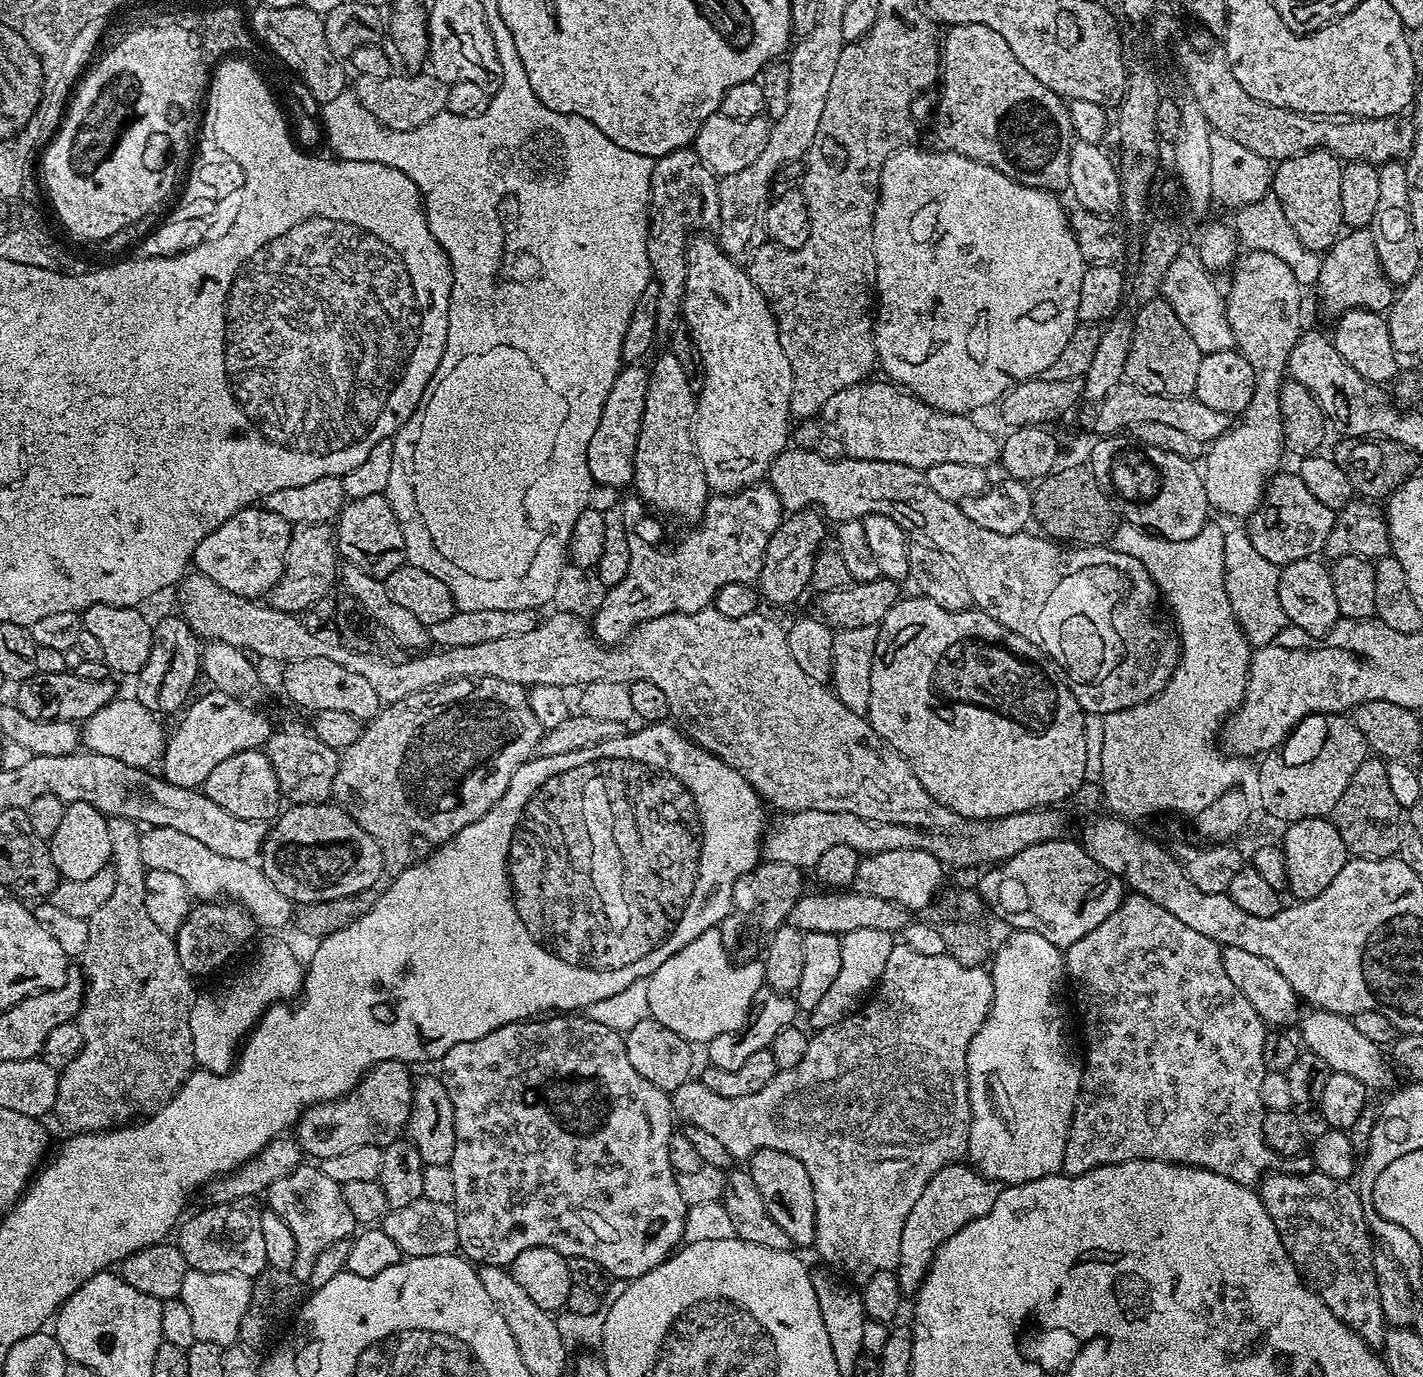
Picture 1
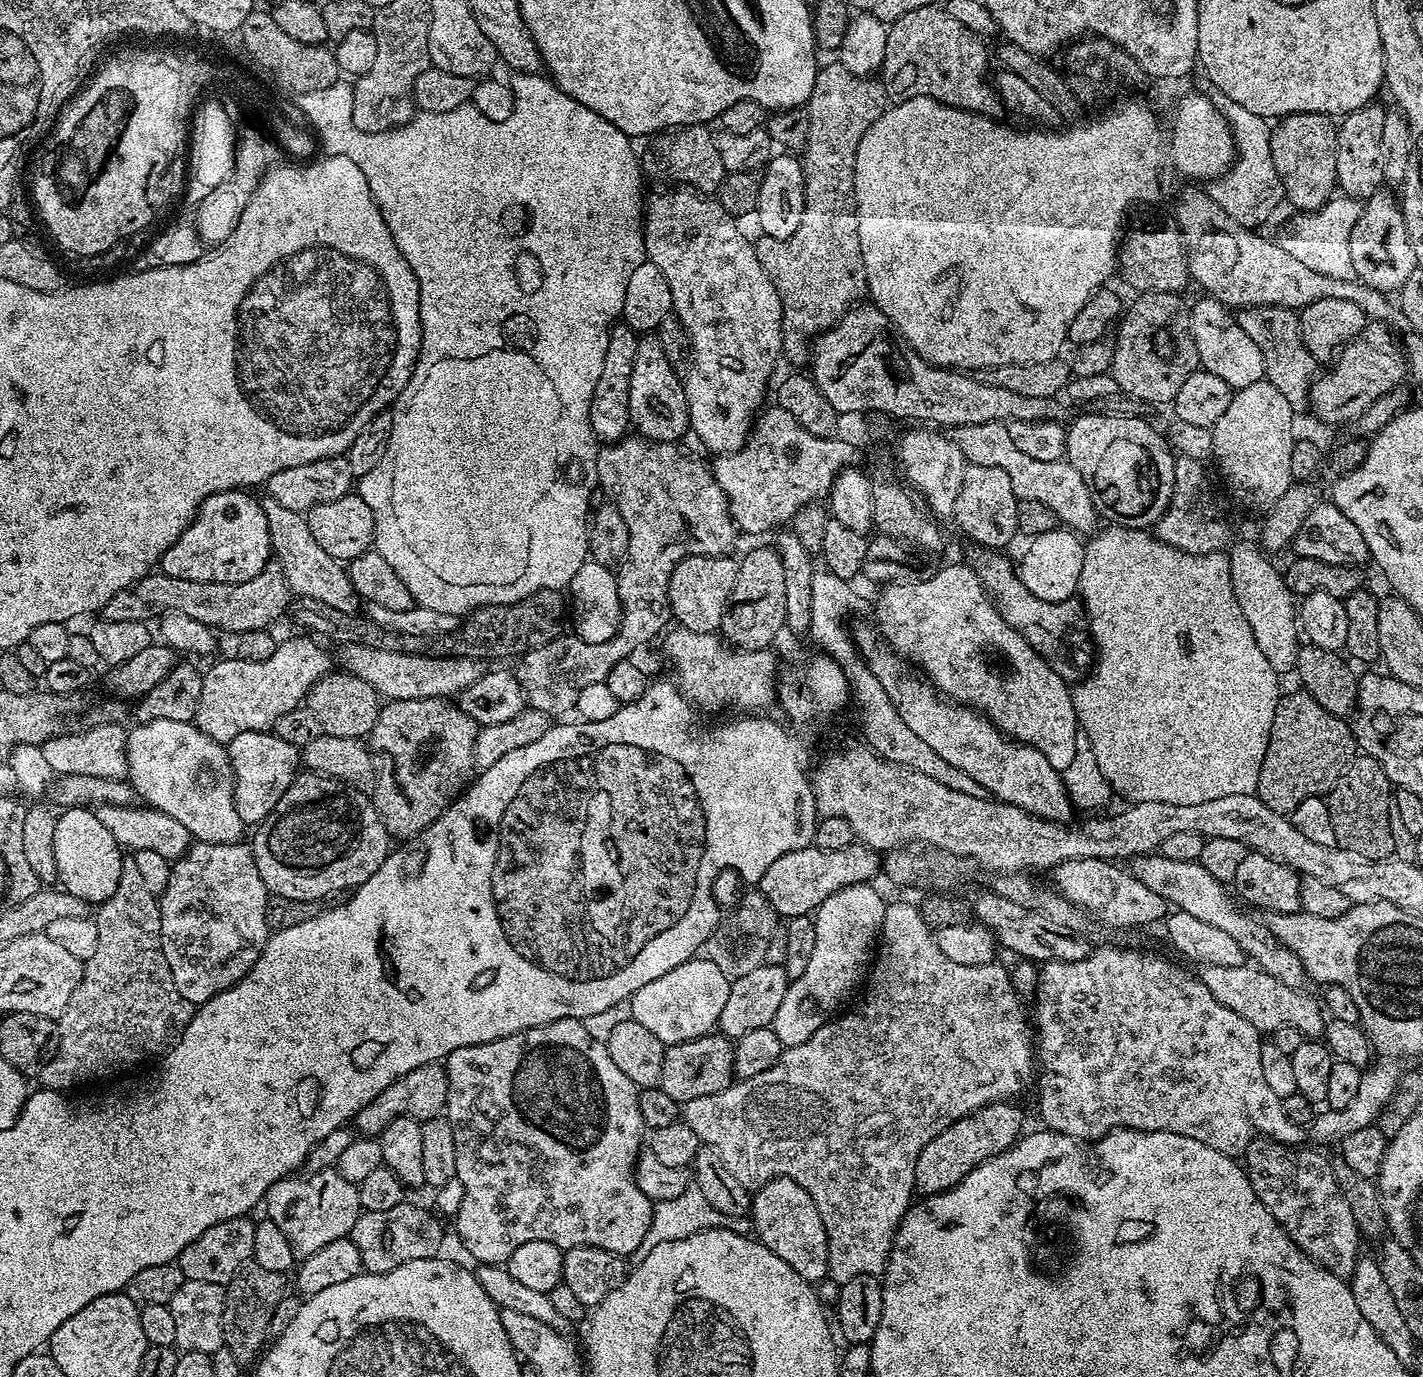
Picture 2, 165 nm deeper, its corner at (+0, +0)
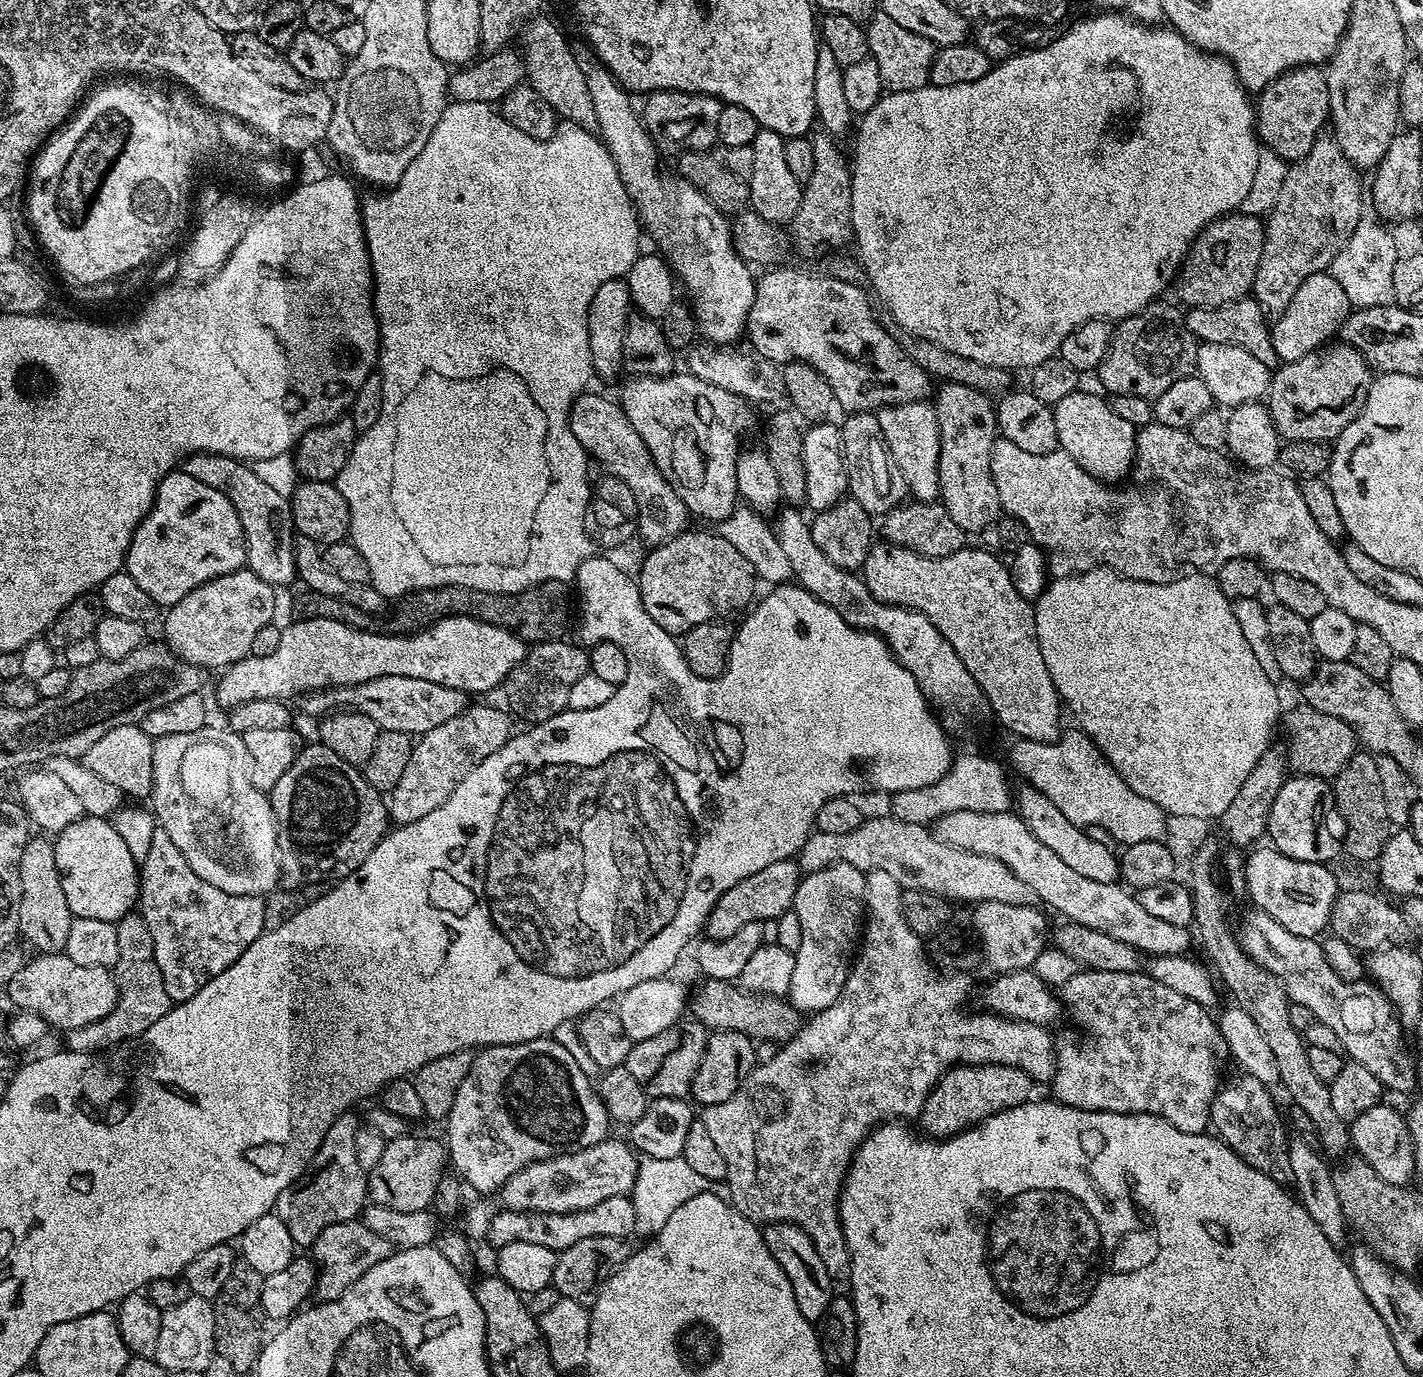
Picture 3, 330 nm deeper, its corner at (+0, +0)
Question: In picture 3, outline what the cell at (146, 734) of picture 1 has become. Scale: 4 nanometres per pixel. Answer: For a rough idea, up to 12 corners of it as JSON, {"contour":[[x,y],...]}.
{"contour":[[224,726],[155,737],[150,808],[198,878],[267,897],[272,802]]}

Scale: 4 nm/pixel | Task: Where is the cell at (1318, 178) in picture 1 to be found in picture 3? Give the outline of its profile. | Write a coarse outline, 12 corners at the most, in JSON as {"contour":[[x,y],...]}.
{"contour":[[1320,66],[1292,68],[1260,89],[1257,137],[1302,159],[1330,120]]}

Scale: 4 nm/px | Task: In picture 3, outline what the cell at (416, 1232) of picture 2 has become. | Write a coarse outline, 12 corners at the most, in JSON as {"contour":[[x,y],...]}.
{"contour":[[363,1219],[310,1245],[315,1299],[338,1299],[393,1251]]}

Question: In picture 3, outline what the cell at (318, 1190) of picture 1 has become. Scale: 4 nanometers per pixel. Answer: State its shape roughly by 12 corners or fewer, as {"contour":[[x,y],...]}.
{"contour":[[349,1110],[275,1214],[298,1246],[357,1219],[368,1178]]}

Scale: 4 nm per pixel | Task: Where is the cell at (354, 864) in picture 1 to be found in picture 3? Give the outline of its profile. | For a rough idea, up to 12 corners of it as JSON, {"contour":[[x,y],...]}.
{"contour":[[325,744],[270,793],[288,886],[339,882],[390,828]]}

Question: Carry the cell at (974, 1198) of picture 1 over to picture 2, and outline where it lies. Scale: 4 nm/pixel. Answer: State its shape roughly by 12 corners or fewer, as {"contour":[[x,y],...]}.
{"contour":[[1016,1102],[963,1116],[926,1142],[917,1189],[953,1188],[1025,1131]]}

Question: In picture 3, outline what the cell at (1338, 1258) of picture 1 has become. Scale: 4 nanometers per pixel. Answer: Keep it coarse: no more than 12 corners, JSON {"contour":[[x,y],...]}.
{"contour":[[1236,1074],[1212,1099],[1215,1135],[1287,1185],[1289,1133],[1269,1085]]}

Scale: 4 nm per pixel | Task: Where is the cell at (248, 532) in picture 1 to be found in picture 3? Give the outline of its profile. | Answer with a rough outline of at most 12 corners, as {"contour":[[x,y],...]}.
{"contour":[[160,479],[126,571],[153,605],[245,567],[238,510]]}

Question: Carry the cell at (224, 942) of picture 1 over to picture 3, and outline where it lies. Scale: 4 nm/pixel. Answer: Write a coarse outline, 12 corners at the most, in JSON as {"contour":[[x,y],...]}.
{"contour":[[156,827],[138,913],[174,1002],[265,932],[265,897],[198,878]]}

